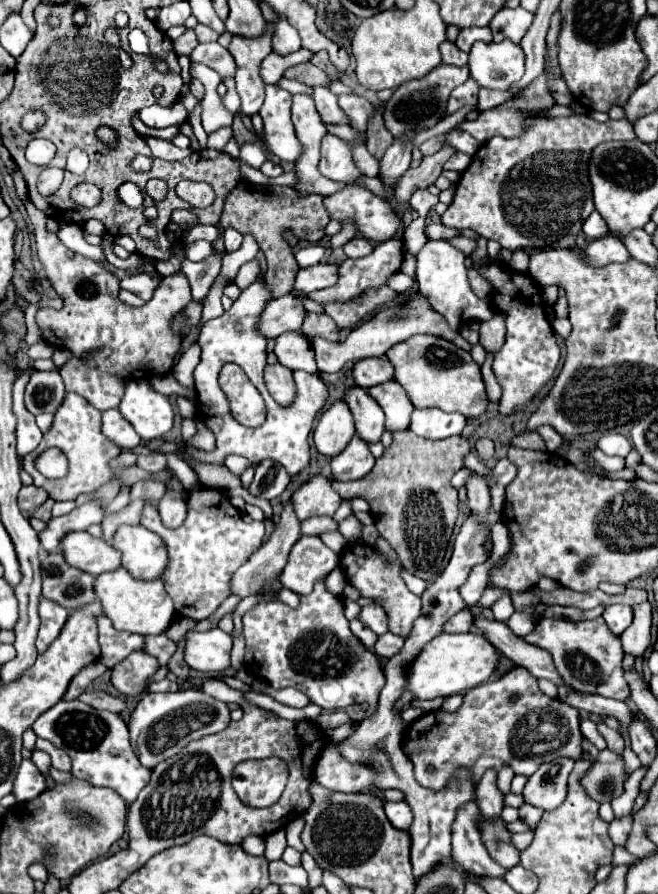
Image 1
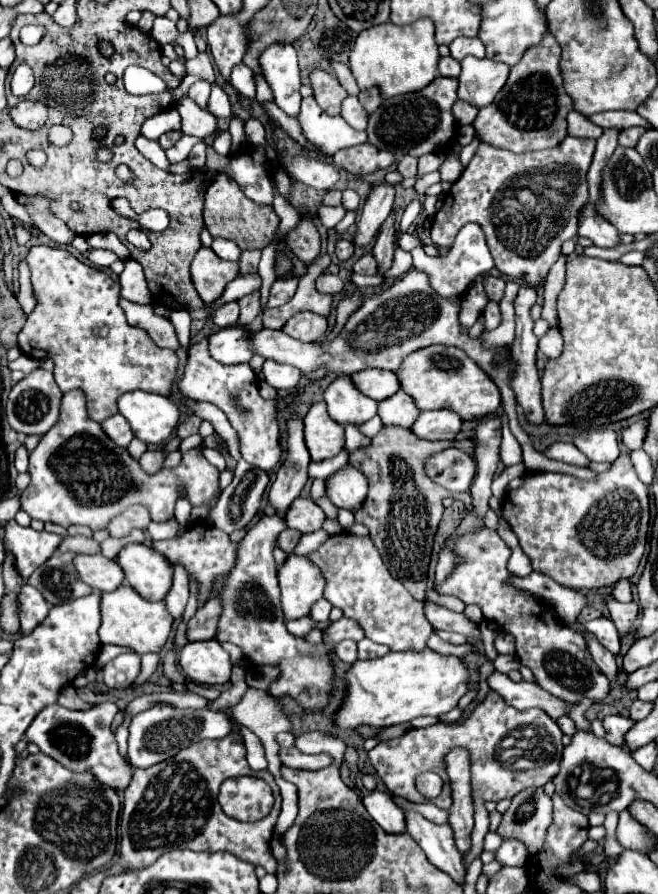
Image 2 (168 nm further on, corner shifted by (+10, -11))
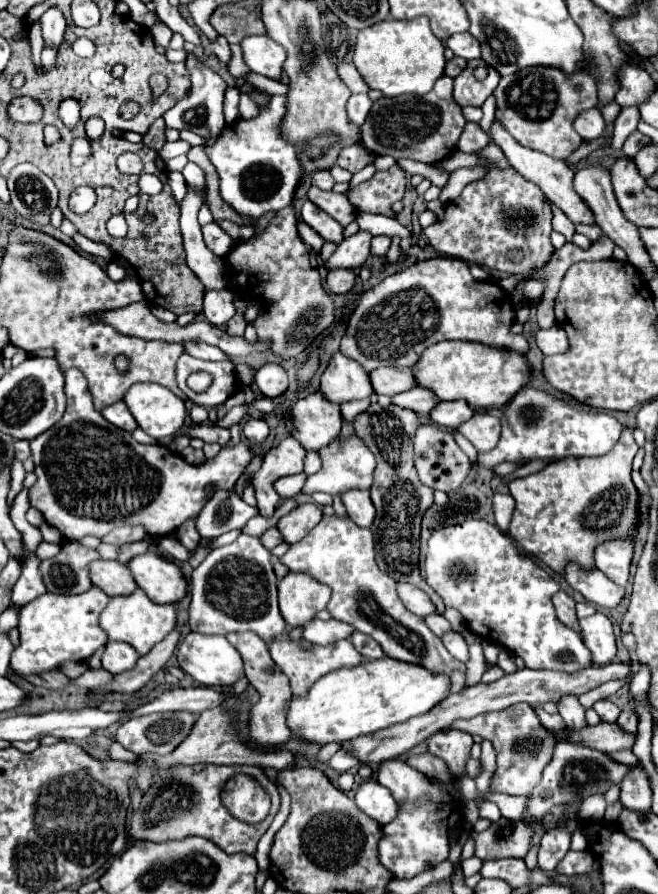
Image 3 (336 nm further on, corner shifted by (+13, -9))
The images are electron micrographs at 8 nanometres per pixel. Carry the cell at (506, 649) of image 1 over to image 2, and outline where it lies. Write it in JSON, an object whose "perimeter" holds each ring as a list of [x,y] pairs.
{"perimeter":[[[425,603],[425,617],[429,619],[429,623],[435,629],[441,631],[455,631],[467,637],[467,641],[481,641],[481,631],[477,627],[477,623],[473,623],[471,619],[467,619],[465,615],[453,613],[441,605],[435,603]]]}

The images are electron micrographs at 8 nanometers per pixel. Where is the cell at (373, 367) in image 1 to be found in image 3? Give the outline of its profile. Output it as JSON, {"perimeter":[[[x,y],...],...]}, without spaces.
{"perimeter":[[[382,367],[370,371],[370,383],[378,395],[384,393],[390,397],[416,387],[412,369],[394,369],[394,367]]]}

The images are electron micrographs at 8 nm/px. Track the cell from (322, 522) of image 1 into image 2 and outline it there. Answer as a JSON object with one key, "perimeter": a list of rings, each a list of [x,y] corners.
{"perimeter":[[[287,527],[285,531],[279,533],[279,547],[281,547],[285,553],[291,553],[291,551],[297,547],[299,539],[301,539],[301,533]]]}

